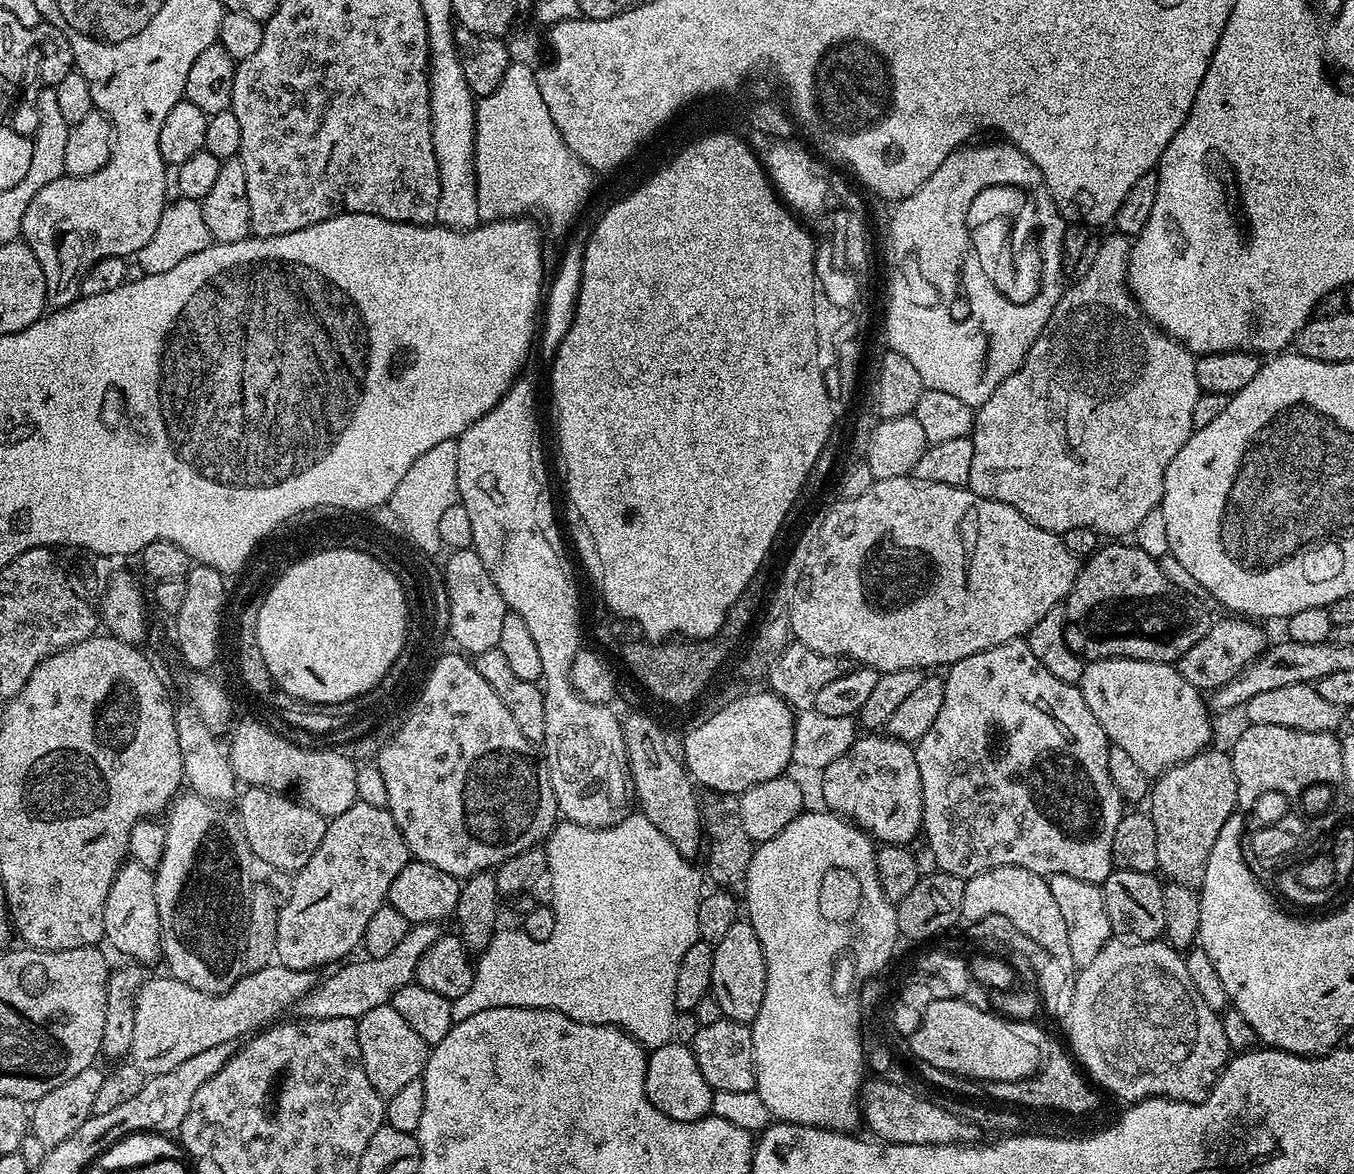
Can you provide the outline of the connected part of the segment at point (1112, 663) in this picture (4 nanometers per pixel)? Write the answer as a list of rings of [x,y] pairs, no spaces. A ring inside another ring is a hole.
[[[1093,660],[1085,663],[1078,687],[1082,698],[1086,698],[1086,706],[1090,706],[1090,714],[1098,718],[1098,726],[1102,726],[1108,736],[1109,745],[1117,744],[1122,746],[1122,750],[1127,750],[1130,759],[1149,778],[1194,758],[1211,745],[1208,744],[1212,740],[1210,709],[1201,689],[1190,686],[1190,682],[1182,678],[1179,667],[1145,660]]]

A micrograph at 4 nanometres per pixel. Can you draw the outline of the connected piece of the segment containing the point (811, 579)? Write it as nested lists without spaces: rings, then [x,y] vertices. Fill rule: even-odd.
[[[906,475],[878,480],[870,486],[870,490],[866,490],[866,494],[862,494],[862,498],[837,499],[835,503],[809,522],[782,572],[782,590],[789,602],[792,636],[798,642],[810,646],[810,650],[818,650],[818,654],[856,660],[852,662],[875,668],[879,673],[907,668],[940,670],[936,668],[943,669],[945,666],[957,664],[962,658],[970,658],[970,654],[978,654],[982,650],[990,650],[1011,640],[1027,637],[1028,631],[1034,626],[1034,622],[1038,622],[1038,618],[1046,618],[1050,609],[1067,601],[1082,567],[1081,557],[1070,554],[1059,535],[1032,525],[1013,506],[982,498],[967,486],[955,488],[927,484]]]

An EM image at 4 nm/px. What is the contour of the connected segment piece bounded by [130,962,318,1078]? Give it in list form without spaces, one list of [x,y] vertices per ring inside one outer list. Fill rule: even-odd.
[[[279,962],[257,972],[245,972],[238,982],[234,982],[234,986],[230,986],[230,990],[218,994],[194,990],[194,986],[175,980],[171,974],[163,975],[156,976],[153,980],[152,977],[145,979],[144,985],[138,990],[134,1006],[134,1042],[130,1060],[139,1066],[148,1078],[165,1076],[170,1070],[174,1070],[174,1066],[182,1066],[182,1062],[194,1058],[194,1054],[202,1054],[202,1050],[210,1050],[210,1046],[232,1044],[257,1030],[269,1027],[283,1017],[280,1015],[287,1008],[288,1011],[295,1009],[296,1003],[318,983],[312,972],[290,970]]]

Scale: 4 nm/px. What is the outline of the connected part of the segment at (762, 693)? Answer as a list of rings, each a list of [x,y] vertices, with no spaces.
[[[755,690],[748,692],[744,697],[738,697],[736,700],[729,699],[725,708],[720,708],[713,714],[709,720],[701,722],[697,728],[692,728],[684,736],[684,756],[682,752],[682,763],[688,770],[689,776],[701,789],[713,788],[716,792],[733,792],[733,794],[739,794],[747,790],[750,786],[754,786],[758,782],[766,782],[770,778],[775,776],[785,775],[786,769],[792,764],[792,747],[794,746],[794,726],[796,725],[796,716],[794,710],[781,696],[777,696],[775,692],[771,690]]]

